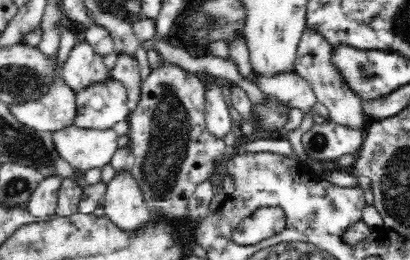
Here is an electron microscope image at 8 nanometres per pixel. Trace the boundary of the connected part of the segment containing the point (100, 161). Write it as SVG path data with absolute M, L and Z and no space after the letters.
M67 126L52 132L52 138L59 155L81 171L103 169L119 148L113 128L93 130Z

